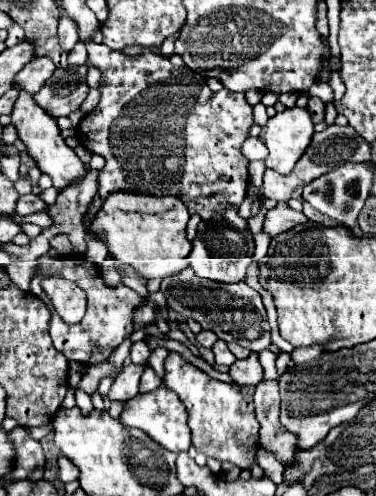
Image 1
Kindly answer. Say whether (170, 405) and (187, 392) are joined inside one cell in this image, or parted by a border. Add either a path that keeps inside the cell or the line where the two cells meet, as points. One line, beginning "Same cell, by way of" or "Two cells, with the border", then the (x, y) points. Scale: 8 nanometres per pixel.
Two cells, with the border (163, 385), (173, 390), (184, 403), (188, 413), (187, 423), (191, 430), (191, 445)

